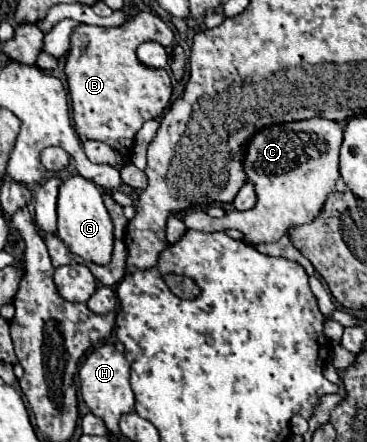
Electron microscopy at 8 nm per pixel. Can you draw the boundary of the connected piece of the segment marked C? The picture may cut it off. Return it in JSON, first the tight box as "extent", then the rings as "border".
{"extent":[201,118,343,244],"border":[[[309,118],[303,122],[283,122],[261,130],[247,142],[243,172],[255,186],[257,204],[247,212],[231,212],[229,228],[203,228],[201,232],[239,230],[247,244],[277,242],[289,228],[313,222],[321,212],[327,196],[335,192],[339,176],[339,148],[343,128],[327,118]]]}

